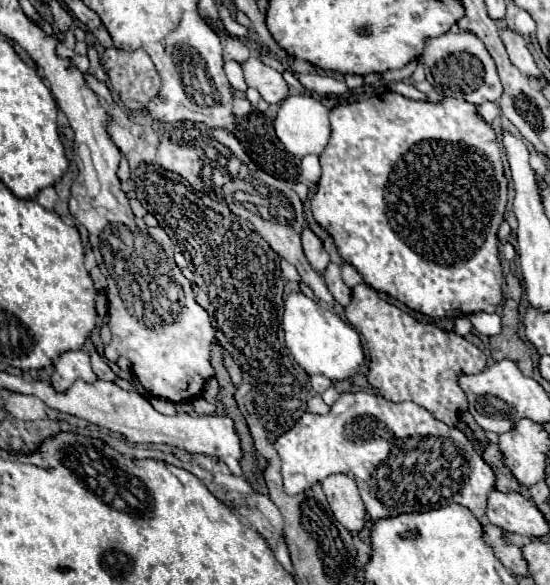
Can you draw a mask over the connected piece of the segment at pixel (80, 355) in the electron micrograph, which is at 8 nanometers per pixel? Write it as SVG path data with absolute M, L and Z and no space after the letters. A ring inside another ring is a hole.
M83 349L65 351L55 363L55 371L51 375L51 383L57 391L65 391L77 379L83 379L87 383L93 383L97 379L91 371L89 355Z

